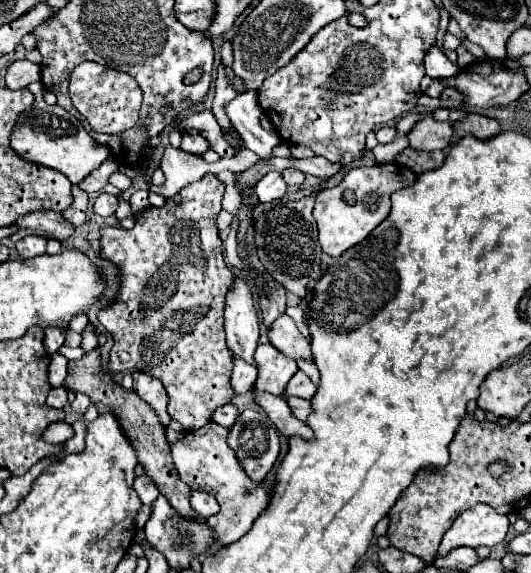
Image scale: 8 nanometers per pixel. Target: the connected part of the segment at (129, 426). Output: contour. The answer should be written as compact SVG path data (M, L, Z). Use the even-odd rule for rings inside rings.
M87 352L81 360L71 360L67 366L67 378L65 378L65 386L75 390L75 392L83 392L87 394L93 402L101 402L111 406L111 410L115 412L115 416L119 418L119 422L123 422L123 430L127 432L127 436L131 438L131 444L137 450L139 456L139 464L145 466L147 476L151 476L155 480L155 484L159 486L161 494L167 496L167 500L171 502L171 506L183 516L183 518L197 518L197 514L191 510L189 504L189 486L185 482L179 480L179 476L175 474L175 466L173 466L173 458L171 458L171 448L169 442L165 440L165 428L159 422L159 416L155 414L155 410L151 410L151 406L147 406L147 402L143 402L135 392L121 388L119 384L115 384L113 376L107 374L103 370L103 364L99 360L99 352Z

